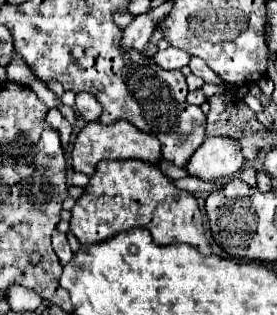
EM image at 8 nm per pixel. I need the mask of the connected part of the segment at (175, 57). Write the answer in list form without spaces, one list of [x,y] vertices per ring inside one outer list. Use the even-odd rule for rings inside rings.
[[[168,47],[166,51],[158,51],[152,61],[162,67],[162,69],[180,69],[184,65],[188,65],[188,59],[190,55],[186,51],[180,51],[180,49],[174,49],[174,47]]]

